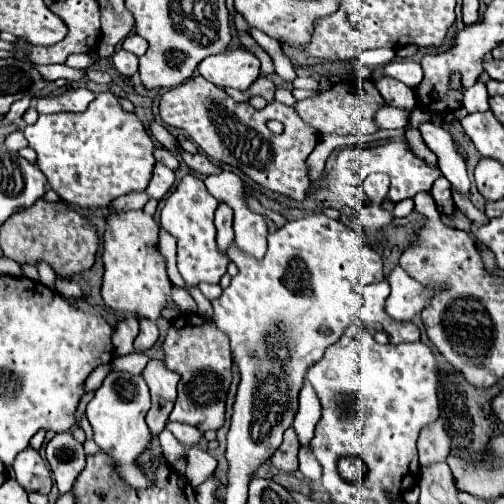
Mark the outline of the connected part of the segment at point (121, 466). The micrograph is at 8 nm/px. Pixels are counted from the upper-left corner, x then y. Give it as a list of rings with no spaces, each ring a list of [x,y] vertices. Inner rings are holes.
[[[113,371],[105,377],[103,385],[95,391],[95,397],[87,405],[87,419],[93,427],[93,441],[117,461],[119,475],[135,489],[145,489],[151,485],[151,471],[135,465],[135,459],[141,453],[155,453],[161,463],[165,463],[161,455],[161,447],[157,439],[151,437],[149,427],[145,423],[145,415],[151,407],[151,395],[145,379],[141,375],[131,375],[125,371]]]

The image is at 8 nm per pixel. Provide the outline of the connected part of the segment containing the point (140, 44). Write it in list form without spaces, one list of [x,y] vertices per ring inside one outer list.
[[[129,35],[129,37],[125,37],[125,41],[123,41],[123,49],[135,53],[137,57],[145,55],[147,47],[149,47],[149,43],[147,43],[143,37],[139,37],[139,35]]]

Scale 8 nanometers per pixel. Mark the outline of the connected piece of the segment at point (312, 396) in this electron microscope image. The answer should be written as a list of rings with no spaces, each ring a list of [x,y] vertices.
[[[309,381],[303,383],[303,389],[299,393],[299,411],[293,421],[293,429],[297,431],[297,437],[301,445],[307,445],[313,439],[313,431],[317,421],[321,419],[321,403],[315,393],[315,389],[309,385]]]

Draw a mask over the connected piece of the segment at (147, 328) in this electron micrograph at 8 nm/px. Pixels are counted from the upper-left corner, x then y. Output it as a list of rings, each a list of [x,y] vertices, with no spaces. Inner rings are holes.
[[[141,319],[139,325],[141,325],[141,331],[139,331],[137,339],[135,339],[135,349],[145,351],[151,345],[155,345],[155,341],[159,339],[159,329],[157,329],[157,325],[153,321],[147,321],[147,319]]]

